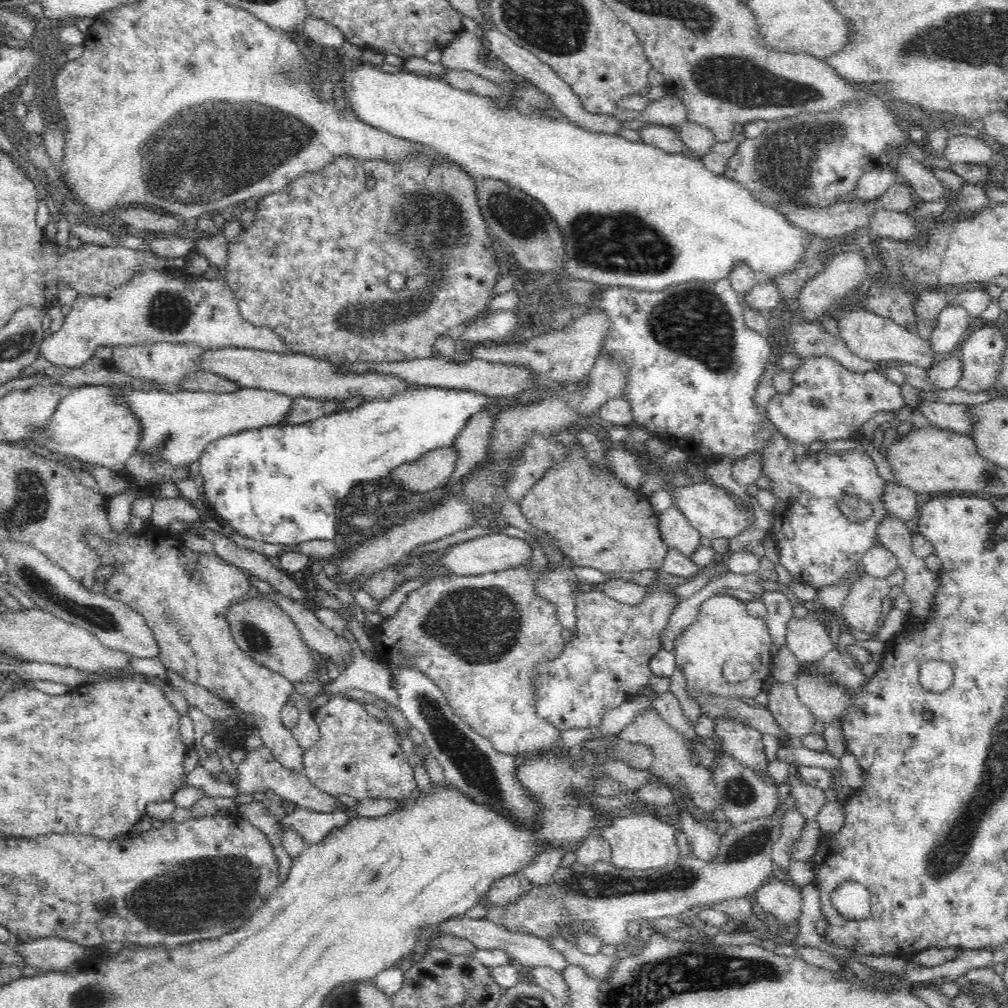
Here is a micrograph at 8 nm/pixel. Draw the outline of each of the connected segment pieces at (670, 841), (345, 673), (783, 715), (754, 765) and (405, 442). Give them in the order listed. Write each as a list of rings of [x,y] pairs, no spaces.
[[[634,813],[619,817],[610,822],[608,826],[604,826],[599,834],[610,844],[611,863],[616,868],[656,870],[668,864],[674,864],[680,858],[680,850],[676,843],[676,828],[652,815]]]
[[[346,606],[346,609],[340,611],[338,615],[347,624],[344,638],[348,641],[352,651],[352,662],[325,687],[325,691],[330,695],[341,695],[344,690],[364,690],[364,692],[370,692],[370,694],[398,706],[399,696],[395,686],[392,686],[391,670],[386,664],[370,659],[364,654],[351,634],[347,617],[354,616],[353,611]]]
[[[772,680],[768,693],[769,711],[792,739],[799,740],[812,734],[814,714],[800,701],[794,682]]]
[[[715,718],[715,731],[726,752],[757,774],[767,774],[768,760],[762,745],[762,733],[734,718]]]
[[[420,386],[392,398],[363,402],[349,411],[321,416],[304,424],[276,424],[219,438],[199,458],[207,510],[234,527],[241,536],[268,544],[294,546],[310,540],[334,540],[339,526],[338,502],[360,481],[384,481],[397,466],[417,461],[423,454],[454,444],[457,434],[473,414],[490,399],[472,390]]]

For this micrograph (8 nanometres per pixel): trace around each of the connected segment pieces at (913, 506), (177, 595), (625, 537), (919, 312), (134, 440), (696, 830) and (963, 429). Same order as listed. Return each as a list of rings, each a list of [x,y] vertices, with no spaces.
[[[887,482],[886,491],[884,491],[884,507],[890,517],[900,521],[908,522],[916,516],[920,508],[917,494],[906,486],[900,486],[896,482]]]
[[[127,526],[124,532],[119,535],[117,532],[116,540],[105,540],[102,537],[96,537],[96,535],[90,535],[87,533],[85,535],[86,543],[90,545],[90,547],[99,554],[102,558],[102,565],[117,565],[118,568],[111,575],[108,575],[108,580],[106,580],[106,590],[104,590],[104,594],[106,596],[113,598],[114,600],[119,600],[126,603],[129,607],[131,607],[134,612],[137,612],[144,618],[146,625],[152,630],[155,639],[157,640],[159,646],[159,659],[165,666],[166,670],[173,670],[176,674],[180,675],[185,681],[189,683],[194,683],[195,685],[200,685],[208,689],[210,692],[214,693],[214,695],[218,696],[221,699],[228,699],[228,701],[232,701],[233,705],[236,705],[240,710],[244,713],[249,713],[250,716],[253,716],[254,719],[254,727],[258,728],[259,733],[261,734],[261,739],[263,740],[263,746],[269,748],[274,755],[274,758],[280,762],[280,765],[284,766],[286,771],[290,771],[290,773],[298,773],[305,774],[305,767],[303,766],[302,756],[304,756],[303,748],[298,744],[298,741],[294,738],[294,735],[286,729],[284,723],[282,723],[282,715],[280,712],[282,707],[285,705],[285,702],[290,697],[290,694],[294,691],[294,685],[290,680],[284,678],[281,674],[270,670],[267,666],[262,666],[257,662],[254,662],[253,658],[250,658],[248,654],[246,654],[238,645],[232,635],[232,630],[230,624],[227,622],[226,614],[228,614],[228,608],[232,606],[232,602],[234,600],[242,600],[247,595],[253,592],[253,587],[250,583],[249,572],[242,571],[238,569],[236,566],[222,561],[216,551],[211,552],[209,555],[199,554],[196,552],[192,552],[192,550],[188,549],[182,542],[181,535],[177,535],[176,537],[172,537],[170,533],[163,532],[163,530],[159,530],[159,528],[148,528],[148,526],[144,526],[144,528],[134,535],[130,534],[131,526]]]
[[[580,443],[576,444],[574,447],[570,448],[566,446],[568,449],[568,458],[564,460],[564,462],[558,462],[558,464],[554,464],[552,468],[546,472],[546,476],[540,480],[540,482],[536,482],[536,485],[530,490],[529,494],[526,494],[526,497],[522,500],[521,509],[526,521],[540,529],[548,535],[551,535],[552,542],[555,543],[556,549],[561,554],[569,556],[573,561],[576,567],[588,567],[590,569],[595,569],[600,571],[600,573],[604,574],[615,574],[619,572],[642,572],[643,570],[656,570],[661,569],[663,561],[667,556],[667,550],[669,546],[663,541],[661,533],[659,532],[659,519],[658,515],[654,513],[654,509],[648,500],[648,496],[642,493],[640,490],[634,490],[627,488],[626,486],[622,485],[622,483],[613,475],[613,472],[609,470],[609,460],[604,457],[604,460],[600,463],[599,469],[594,470],[590,468],[590,463],[586,458],[587,452],[583,449]]]
[[[980,282],[959,284],[947,290],[945,293],[934,289],[928,300],[914,303],[914,316],[915,320],[917,320],[915,324],[918,328],[918,335],[924,340],[930,338],[936,327],[934,324],[938,324],[937,319],[941,310],[949,304],[953,296],[960,291],[981,289],[984,285],[988,284]]]
[[[86,385],[64,392],[47,424],[49,437],[36,431],[29,445],[45,446],[52,452],[122,472],[126,460],[132,456],[140,442],[141,424],[129,406],[121,400],[123,394],[117,394],[115,390],[116,387],[112,386]]]
[[[687,814],[682,820],[681,829],[687,836],[694,857],[704,862],[714,860],[720,848],[720,837],[717,831],[706,827],[704,823],[698,823]]]
[[[922,399],[917,407],[934,427],[965,435],[974,430],[967,404],[946,404]]]

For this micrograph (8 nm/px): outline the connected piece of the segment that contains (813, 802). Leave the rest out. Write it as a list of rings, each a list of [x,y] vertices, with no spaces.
[[[788,762],[788,765],[790,766],[791,774],[787,782],[790,785],[790,795],[794,797],[797,809],[805,820],[817,822],[818,812],[826,804],[824,791],[800,779],[800,775],[798,775],[798,766],[800,764]]]

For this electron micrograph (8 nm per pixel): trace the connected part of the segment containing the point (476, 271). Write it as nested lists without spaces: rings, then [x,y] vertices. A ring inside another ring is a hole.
[[[415,155],[398,162],[341,157],[338,161],[322,166],[320,170],[298,176],[284,190],[260,197],[253,225],[243,230],[228,244],[226,283],[233,291],[242,318],[256,326],[269,326],[275,330],[294,353],[314,355],[335,365],[354,364],[354,362],[404,362],[430,358],[434,354],[434,344],[440,336],[453,334],[463,323],[485,310],[495,296],[493,292],[495,284],[506,269],[503,264],[498,265],[492,248],[491,232],[478,206],[477,180],[460,166],[452,166],[449,162],[450,160],[433,162],[426,155]],[[394,272],[406,277],[406,288],[398,292],[388,288],[388,276]]]

